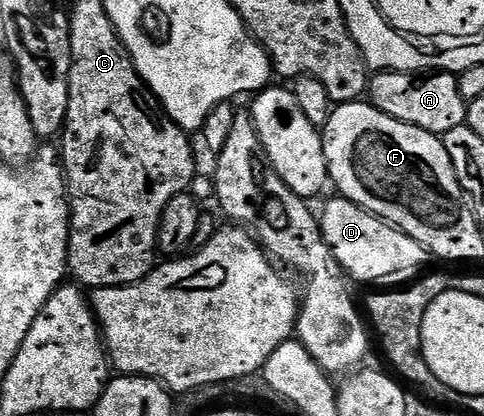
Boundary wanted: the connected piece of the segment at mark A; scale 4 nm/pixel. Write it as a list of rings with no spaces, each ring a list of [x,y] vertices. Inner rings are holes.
[[[436,70],[430,71],[428,74],[378,72],[370,79],[367,100],[383,114],[387,114],[399,122],[407,122],[411,126],[419,126],[419,130],[427,130],[428,132],[434,132],[436,136],[444,137],[445,133],[465,124],[467,101],[463,98],[457,82],[458,77],[454,73],[438,72]]]

